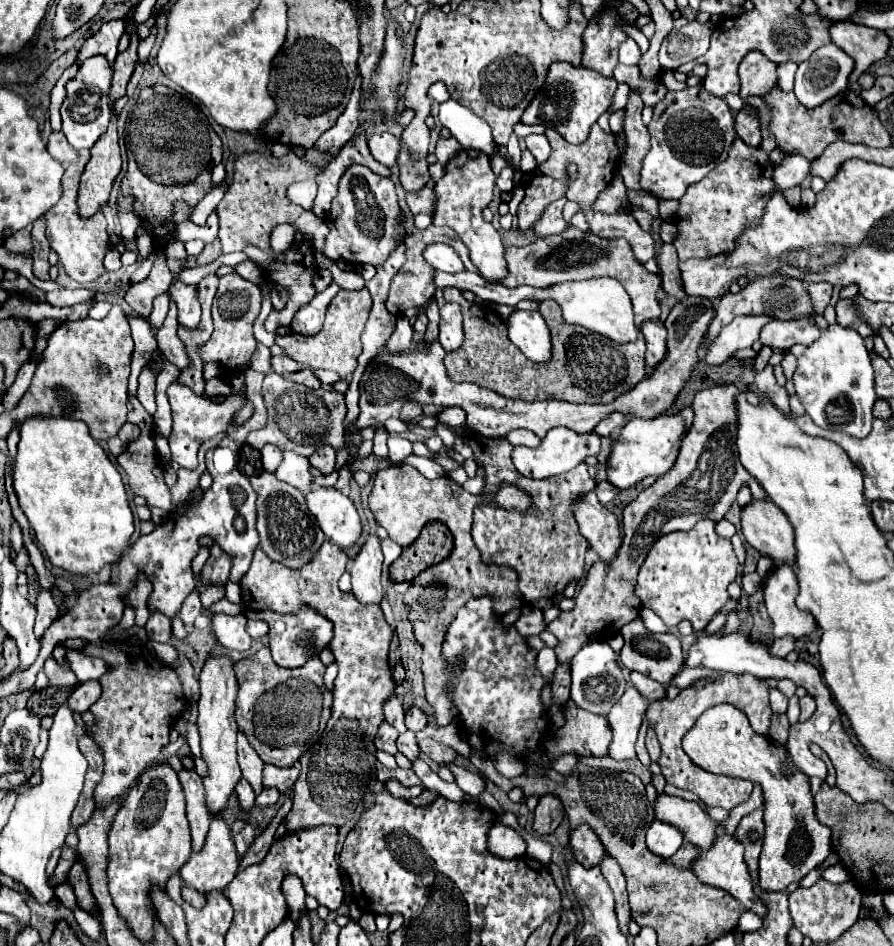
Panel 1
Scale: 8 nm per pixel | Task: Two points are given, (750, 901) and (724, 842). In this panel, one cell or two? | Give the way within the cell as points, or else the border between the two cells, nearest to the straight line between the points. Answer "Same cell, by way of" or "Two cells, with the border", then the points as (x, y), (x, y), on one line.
Same cell, by way of (744, 900), (737, 884)

